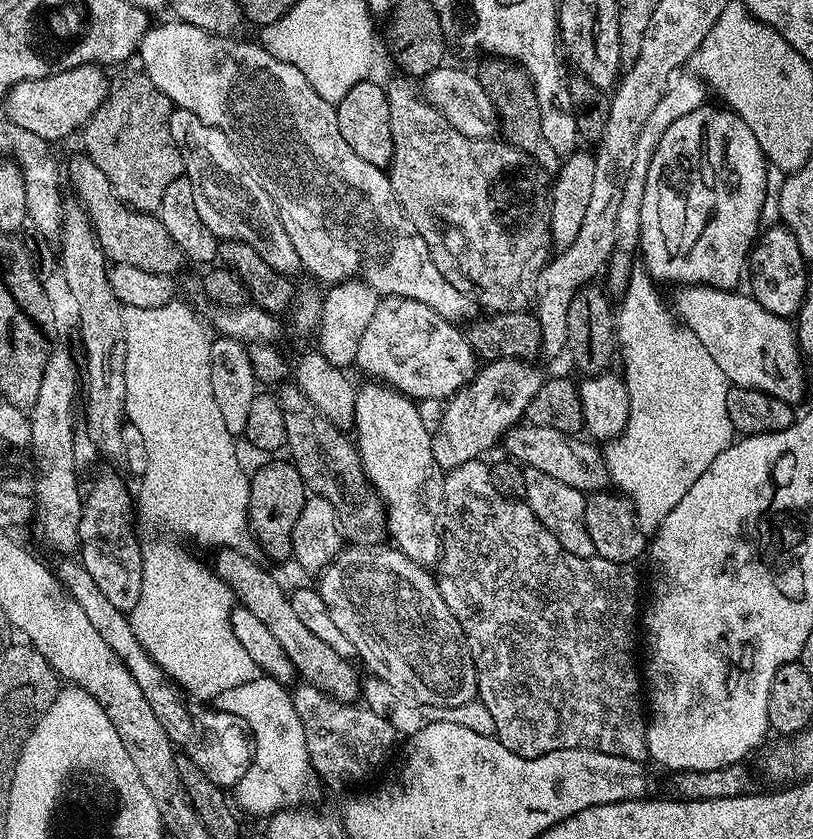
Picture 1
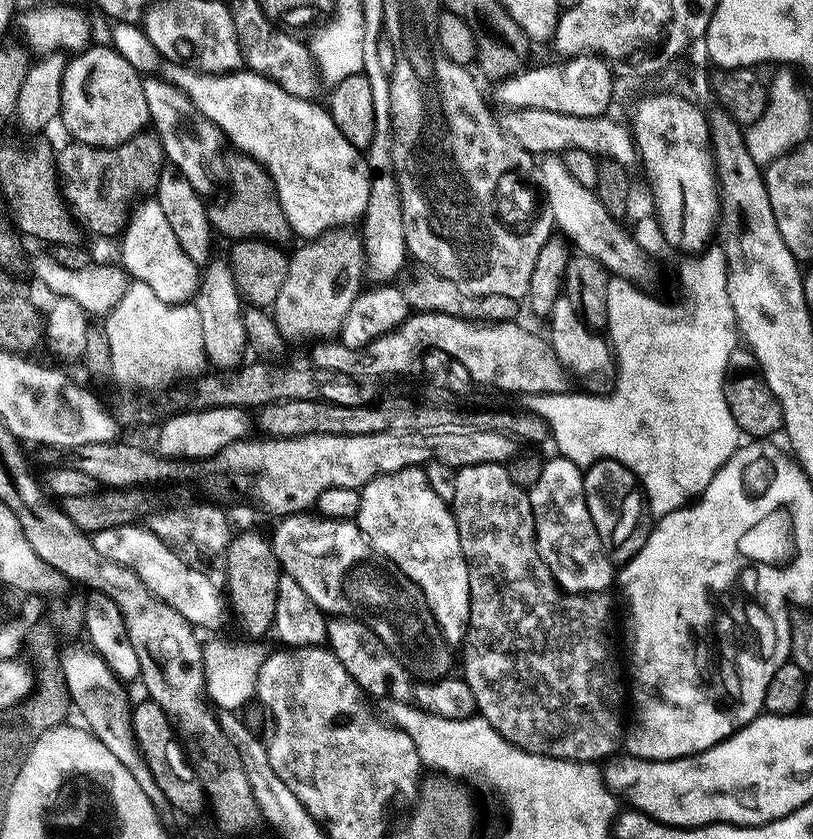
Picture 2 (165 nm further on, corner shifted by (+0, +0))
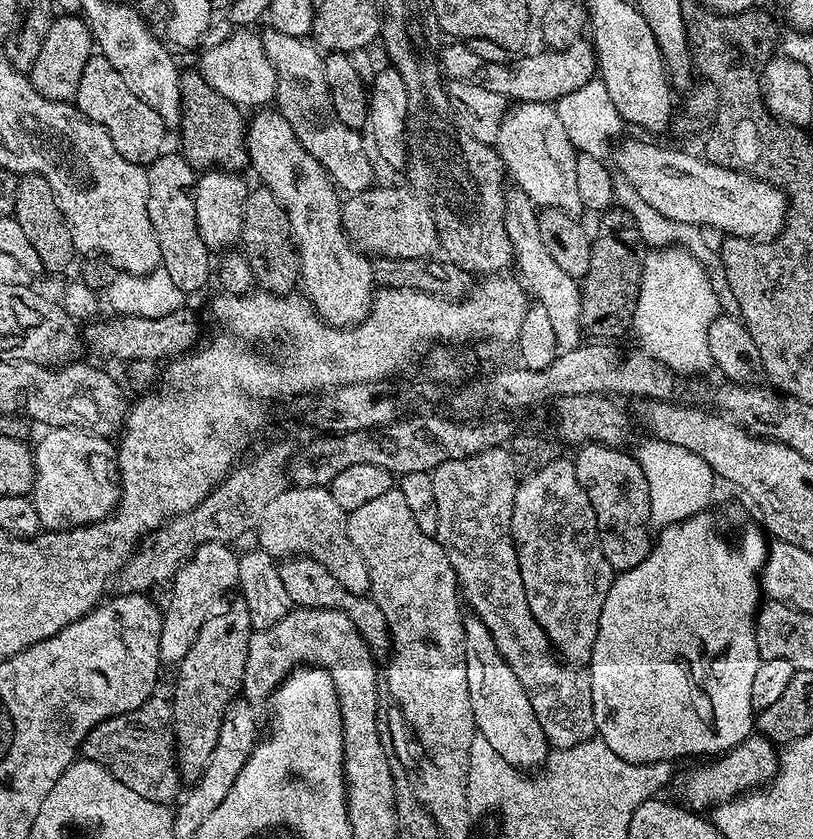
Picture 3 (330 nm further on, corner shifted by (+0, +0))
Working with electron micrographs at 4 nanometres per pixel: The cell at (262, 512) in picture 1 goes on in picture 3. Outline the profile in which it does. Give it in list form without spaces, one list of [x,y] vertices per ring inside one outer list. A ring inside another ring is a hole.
[[[236,598],[232,605],[209,618],[198,630],[189,653],[180,661],[180,677],[172,688],[170,727],[176,737],[176,770],[179,779],[195,782],[206,770],[210,754],[218,742],[218,726],[222,714],[239,697],[246,670],[248,643],[253,634],[248,608],[243,599]]]

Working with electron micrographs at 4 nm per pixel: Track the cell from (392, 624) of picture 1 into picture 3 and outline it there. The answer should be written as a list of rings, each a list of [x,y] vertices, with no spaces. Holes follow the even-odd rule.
[[[285,487],[261,510],[259,532],[259,547],[269,552],[273,558],[311,556],[319,564],[326,566],[326,570],[330,570],[330,574],[334,574],[334,578],[339,584],[346,586],[346,590],[359,596],[369,591],[366,562],[350,542],[347,515],[342,506],[334,502],[327,487]]]

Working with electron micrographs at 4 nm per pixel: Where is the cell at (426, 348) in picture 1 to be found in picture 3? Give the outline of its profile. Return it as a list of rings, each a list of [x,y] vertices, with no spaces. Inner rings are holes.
[[[260,110],[253,116],[256,117],[253,120],[251,117],[246,128],[250,168],[260,175],[259,183],[269,188],[278,198],[278,202],[282,202],[290,218],[292,227],[290,235],[295,240],[300,254],[300,280],[302,288],[304,284],[303,291],[307,299],[312,301],[317,316],[333,328],[351,328],[364,323],[370,314],[374,299],[372,260],[359,248],[352,246],[352,241],[349,240],[344,225],[340,222],[341,193],[329,178],[326,169],[304,149],[302,142],[296,137],[295,130],[292,129],[292,124],[286,122],[286,118],[279,110]]]

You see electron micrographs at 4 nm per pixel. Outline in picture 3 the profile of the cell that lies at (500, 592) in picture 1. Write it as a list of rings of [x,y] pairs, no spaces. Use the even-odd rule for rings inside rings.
[[[507,447],[491,448],[465,460],[442,462],[442,466],[433,468],[430,475],[438,506],[435,539],[450,558],[450,566],[454,570],[457,585],[467,607],[469,604],[472,607],[469,609],[483,622],[486,630],[490,630],[490,638],[494,638],[498,654],[502,654],[510,670],[514,670],[518,682],[522,682],[522,690],[526,690],[530,698],[530,706],[534,706],[534,714],[542,726],[542,734],[546,734],[553,749],[578,746],[584,740],[593,739],[596,723],[588,673],[557,655],[542,626],[538,626],[534,614],[530,614],[530,606],[526,602],[526,590],[522,586],[516,547],[512,544],[512,507],[518,477],[512,470],[512,456]]]

